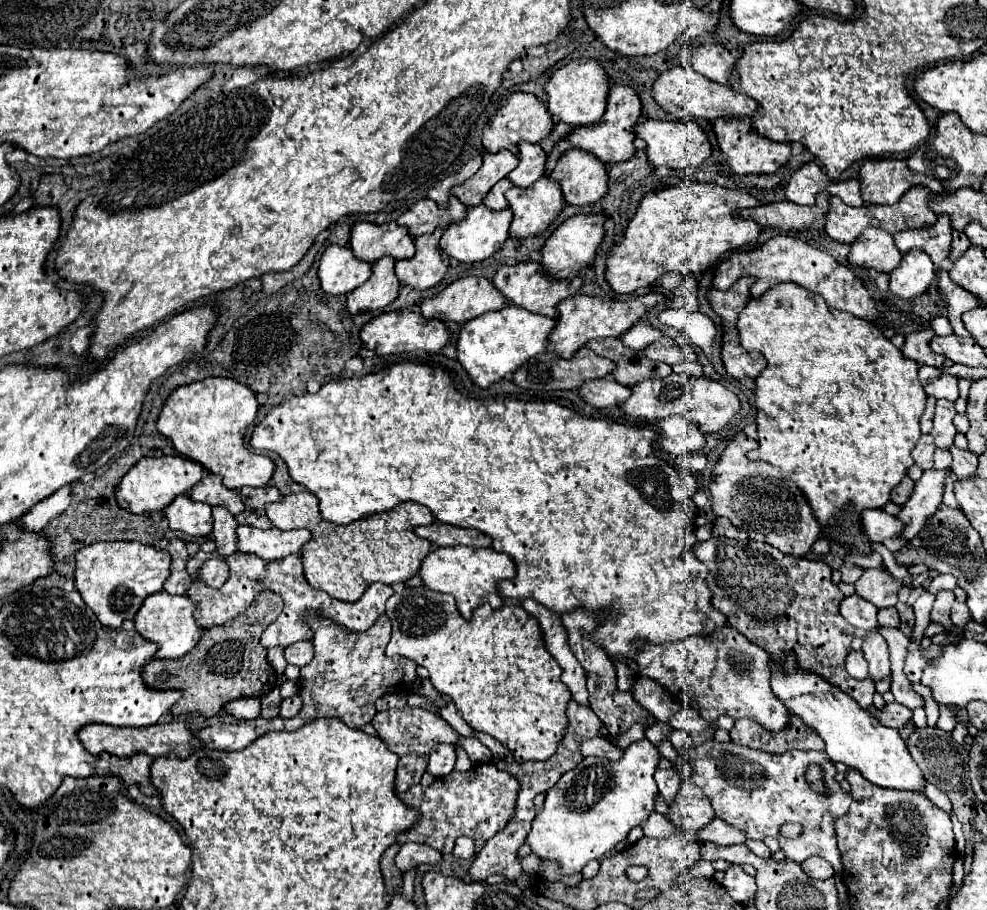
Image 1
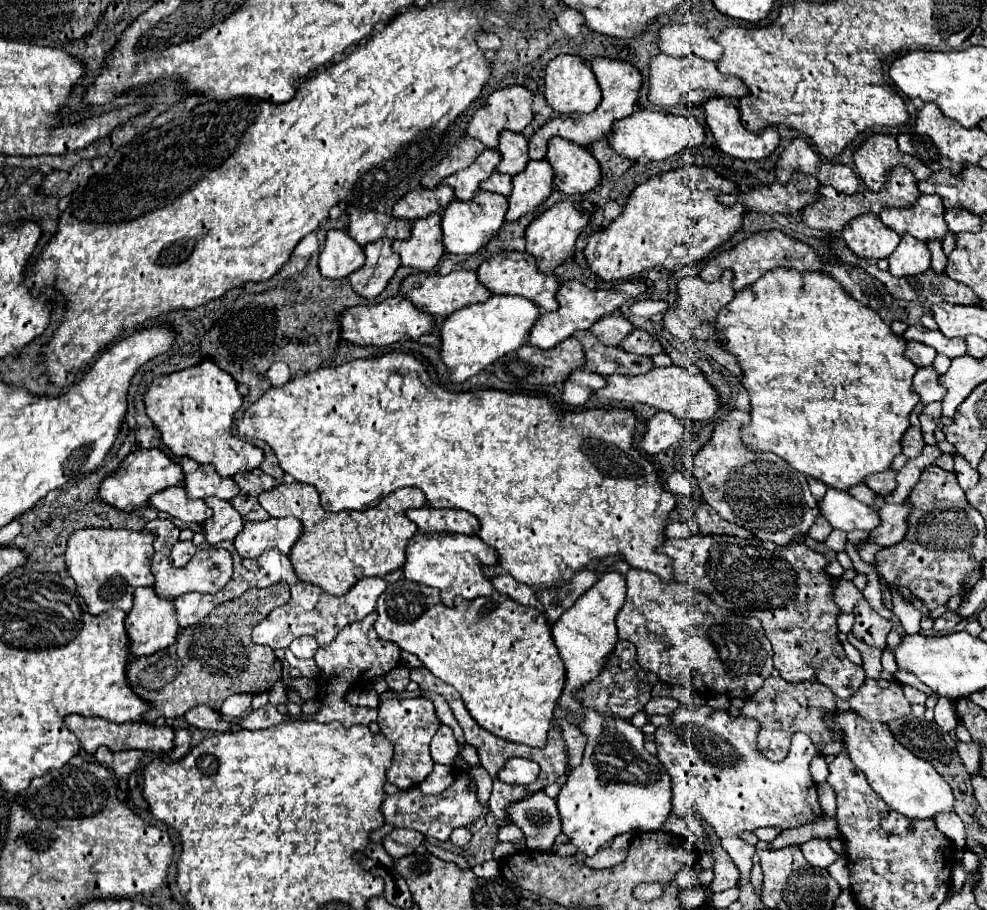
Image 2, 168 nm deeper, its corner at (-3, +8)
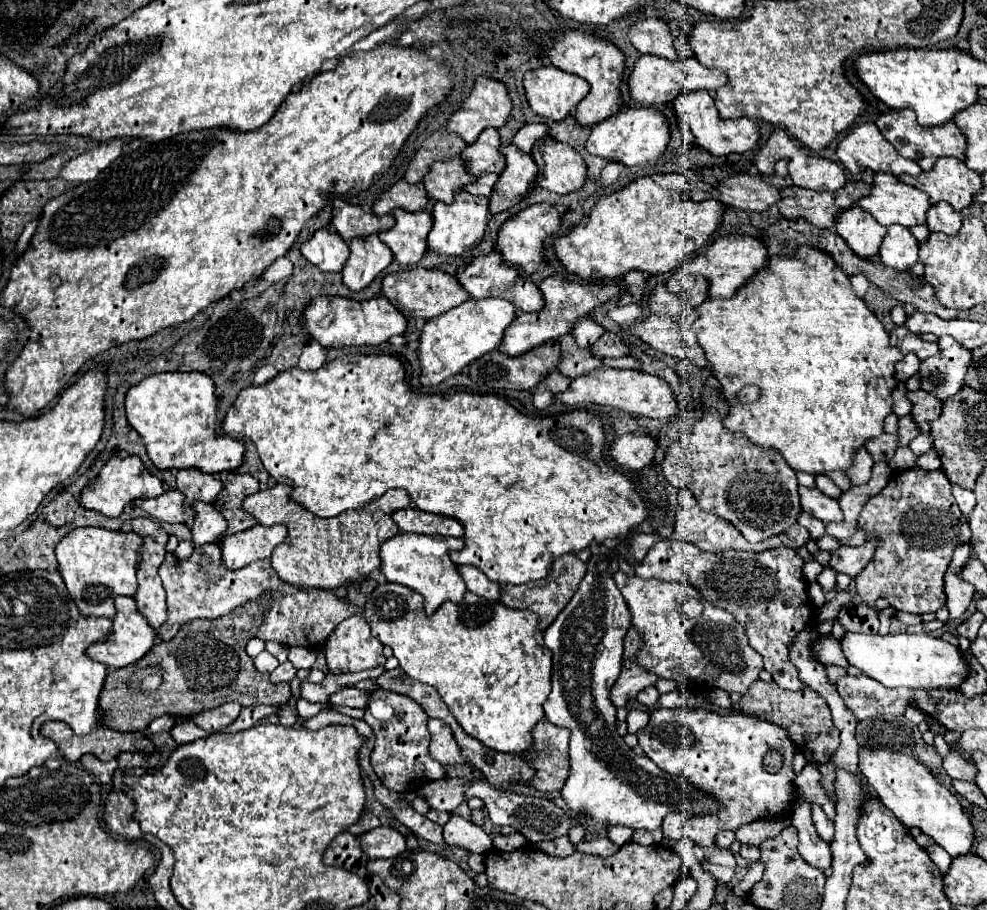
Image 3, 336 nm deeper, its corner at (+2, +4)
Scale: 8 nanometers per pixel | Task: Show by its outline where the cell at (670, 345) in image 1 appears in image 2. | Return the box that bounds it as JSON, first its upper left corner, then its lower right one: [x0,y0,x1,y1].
[618,328,664,356]

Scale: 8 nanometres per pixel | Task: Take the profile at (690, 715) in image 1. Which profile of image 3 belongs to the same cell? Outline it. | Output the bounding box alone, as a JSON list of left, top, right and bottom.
[637,688,659,712]

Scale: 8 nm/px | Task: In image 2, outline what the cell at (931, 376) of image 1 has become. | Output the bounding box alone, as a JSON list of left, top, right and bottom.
[912,366,944,404]

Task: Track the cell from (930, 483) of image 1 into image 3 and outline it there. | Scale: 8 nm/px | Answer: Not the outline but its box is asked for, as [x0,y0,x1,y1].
[831,540,877,578]

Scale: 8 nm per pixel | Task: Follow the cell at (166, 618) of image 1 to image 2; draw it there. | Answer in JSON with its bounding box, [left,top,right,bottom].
[124,588,180,656]

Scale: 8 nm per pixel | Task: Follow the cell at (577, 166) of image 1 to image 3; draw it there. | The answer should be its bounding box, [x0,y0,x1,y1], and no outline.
[533,138,587,194]

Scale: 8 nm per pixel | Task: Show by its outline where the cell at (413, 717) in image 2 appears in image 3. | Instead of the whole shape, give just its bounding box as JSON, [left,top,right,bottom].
[365,690,445,792]

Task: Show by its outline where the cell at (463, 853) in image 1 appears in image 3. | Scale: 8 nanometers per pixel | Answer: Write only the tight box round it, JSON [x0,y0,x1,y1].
[443,814,495,854]

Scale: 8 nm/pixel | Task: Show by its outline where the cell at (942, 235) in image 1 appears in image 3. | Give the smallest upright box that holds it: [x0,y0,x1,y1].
[857,174,929,228]

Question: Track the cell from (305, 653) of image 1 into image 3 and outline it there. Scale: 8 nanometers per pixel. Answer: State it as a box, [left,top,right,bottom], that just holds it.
[289,646,315,668]

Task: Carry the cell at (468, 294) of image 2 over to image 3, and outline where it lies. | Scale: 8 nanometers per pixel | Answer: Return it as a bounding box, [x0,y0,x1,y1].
[383,268,471,320]

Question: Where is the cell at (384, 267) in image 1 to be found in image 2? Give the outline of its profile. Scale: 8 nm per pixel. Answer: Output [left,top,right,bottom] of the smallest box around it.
[348,238,400,298]

